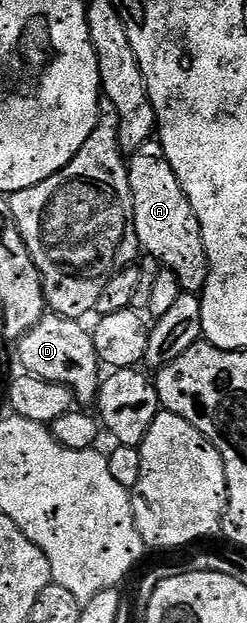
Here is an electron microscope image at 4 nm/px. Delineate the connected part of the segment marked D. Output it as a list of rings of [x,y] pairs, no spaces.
[[[44,315],[36,325],[31,328],[28,333],[24,333],[18,338],[19,345],[19,361],[23,364],[22,372],[32,377],[40,377],[46,381],[53,383],[61,383],[65,387],[71,389],[71,396],[76,402],[79,401],[80,406],[91,407],[96,404],[99,387],[101,384],[101,362],[97,355],[97,347],[91,338],[92,330],[83,326],[82,320],[73,317],[60,317],[58,315]]]

